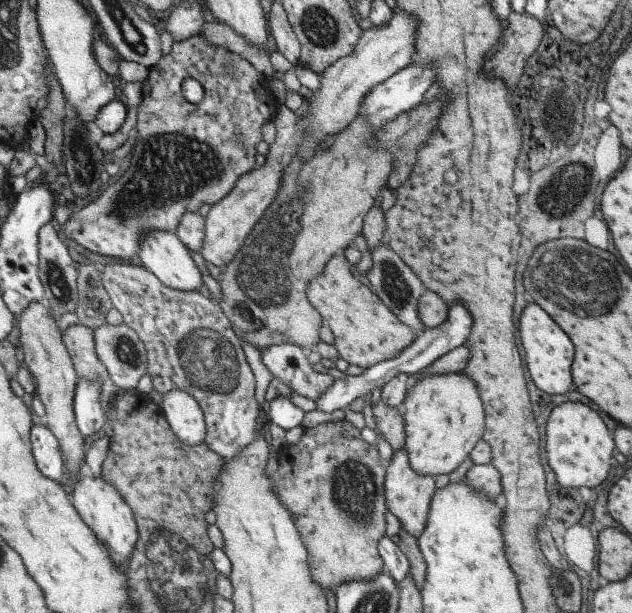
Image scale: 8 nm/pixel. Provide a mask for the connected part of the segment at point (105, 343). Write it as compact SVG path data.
M104 323L94 329L98 357L107 367L111 385L135 389L148 374L148 349L133 327Z

